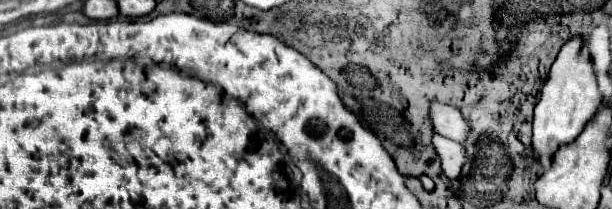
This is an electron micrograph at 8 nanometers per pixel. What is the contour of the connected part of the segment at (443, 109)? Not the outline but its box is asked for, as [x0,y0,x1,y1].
[428,100,468,142]

